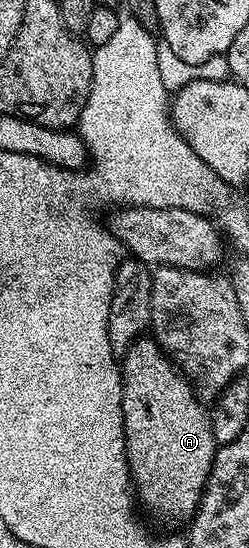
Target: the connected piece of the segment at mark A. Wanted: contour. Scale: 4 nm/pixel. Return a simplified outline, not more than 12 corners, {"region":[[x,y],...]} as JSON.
{"region":[[153,336],[121,354],[137,500],[189,522],[216,442]]}

